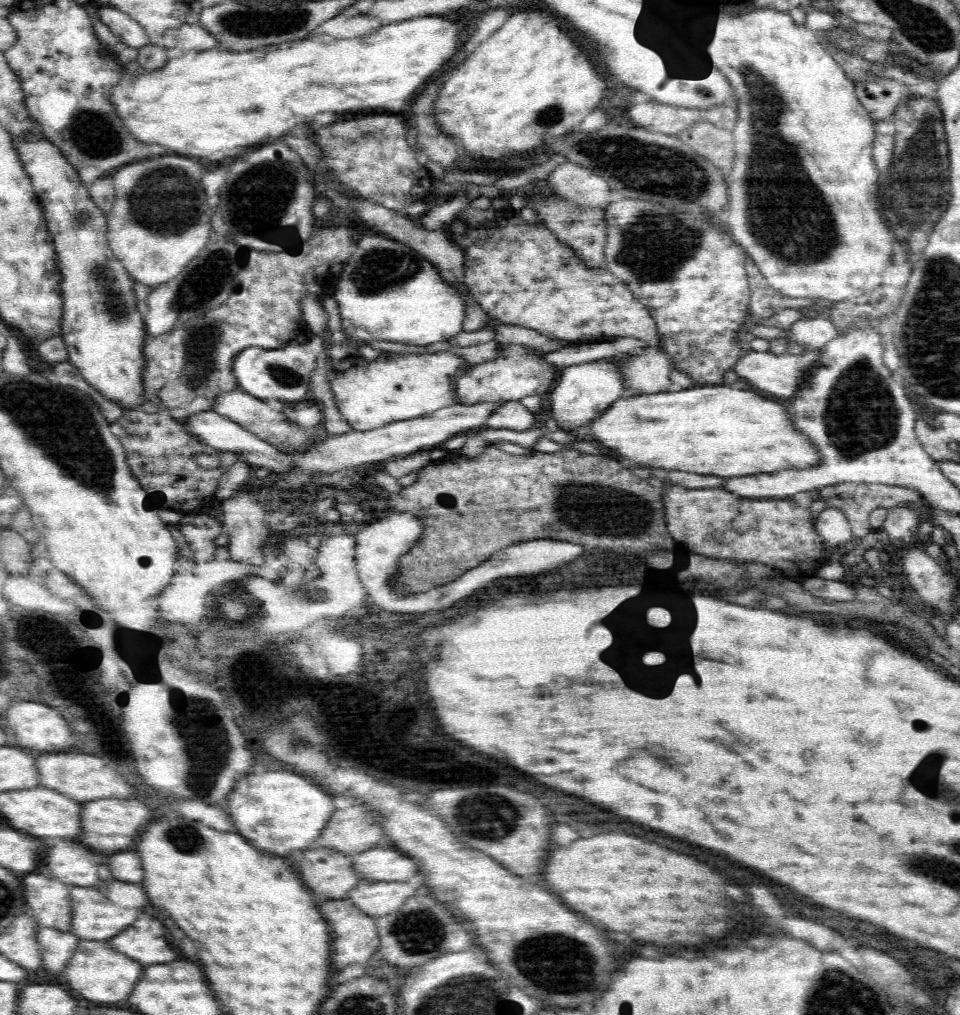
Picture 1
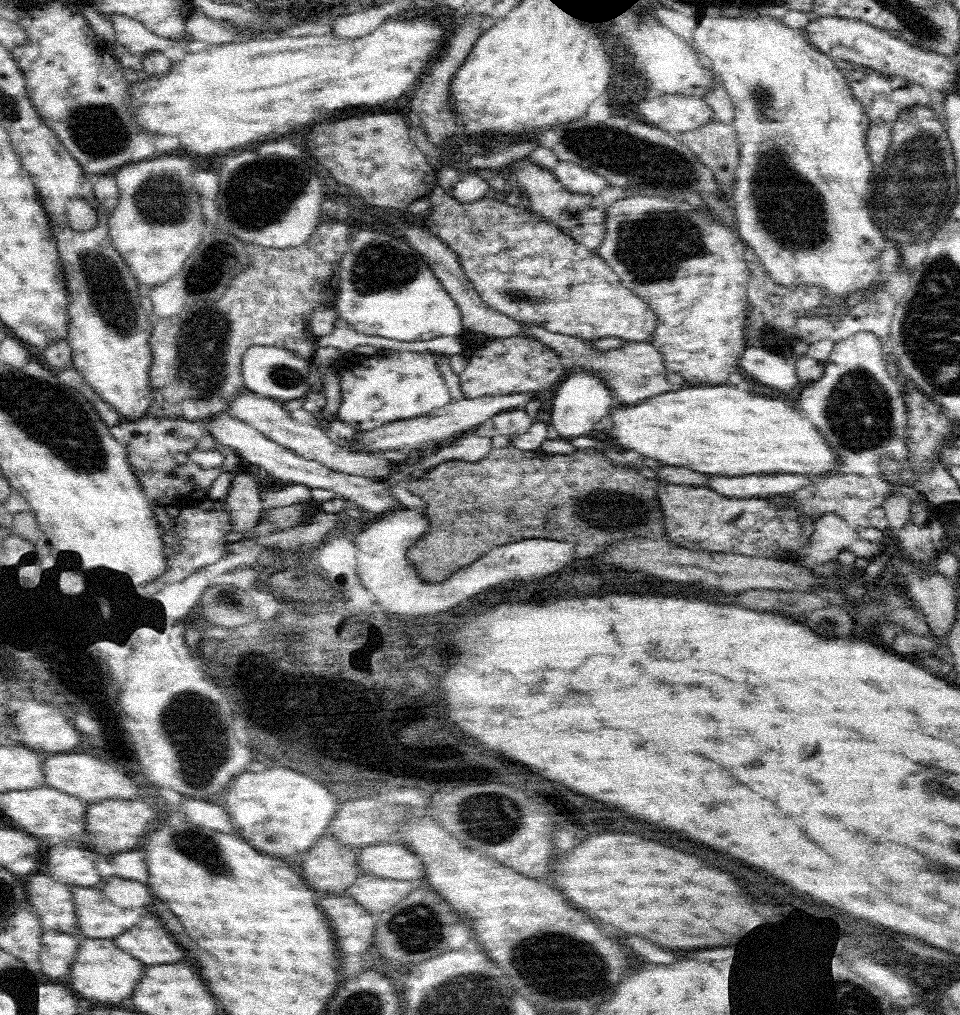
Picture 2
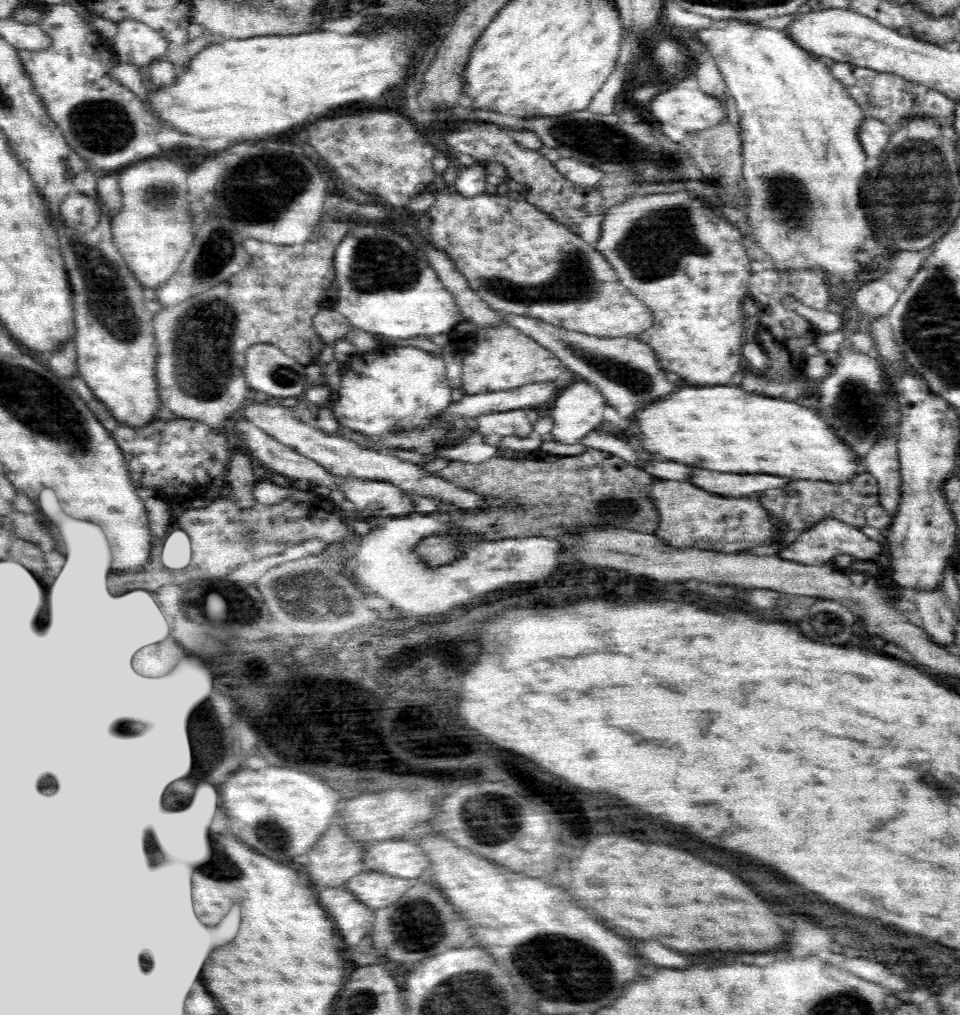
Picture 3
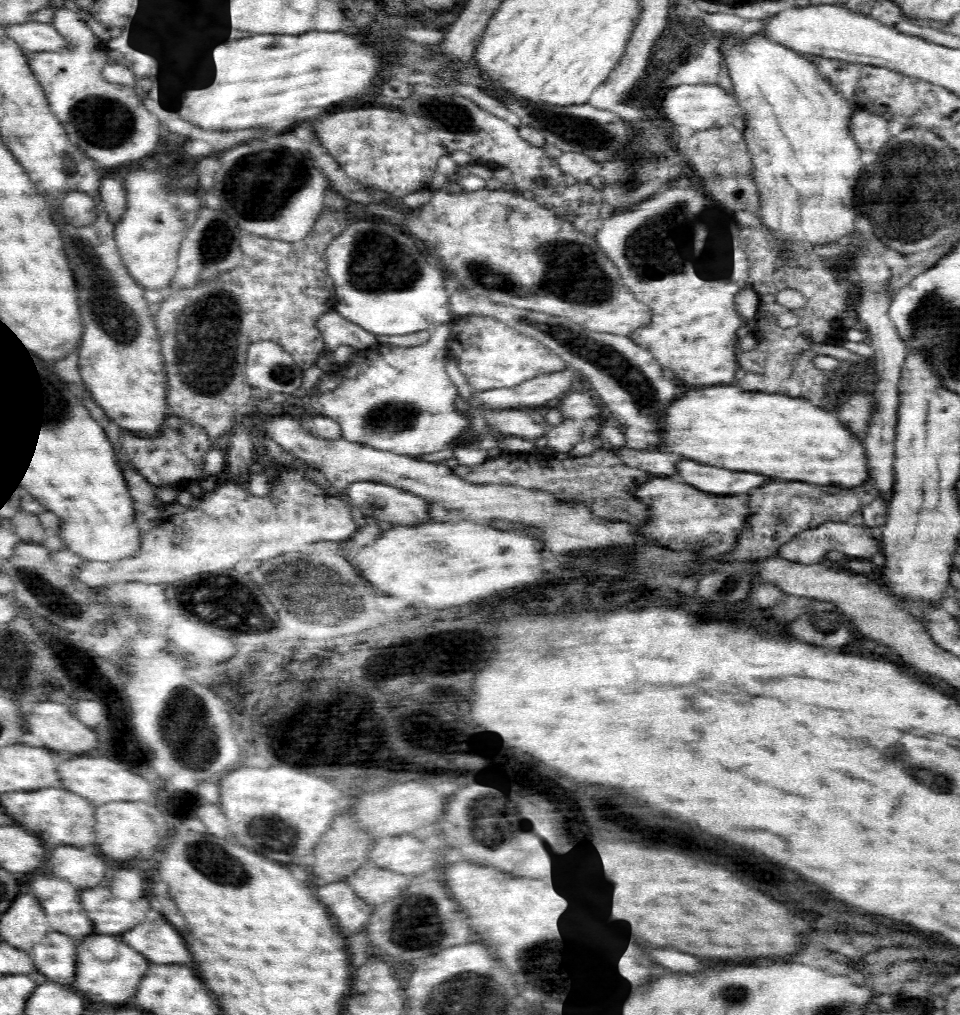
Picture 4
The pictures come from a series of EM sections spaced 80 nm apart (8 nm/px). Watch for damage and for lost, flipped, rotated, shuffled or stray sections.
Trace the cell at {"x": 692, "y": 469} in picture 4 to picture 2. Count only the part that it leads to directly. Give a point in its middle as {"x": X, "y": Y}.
{"x": 751, "y": 486}

